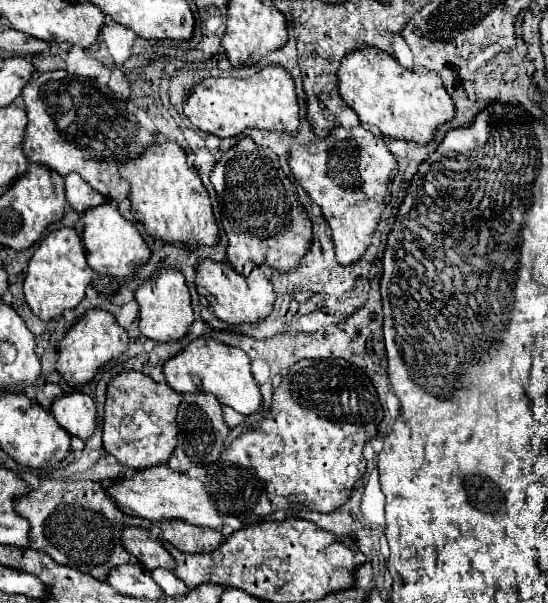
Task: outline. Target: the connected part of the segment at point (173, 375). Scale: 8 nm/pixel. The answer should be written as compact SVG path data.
M209 335L195 337L183 351L167 359L167 363L163 363L163 375L165 375L167 385L179 393L205 389L213 393L221 405L229 405L237 413L249 415L249 413L259 411L261 393L249 371L249 357L243 353L243 349L225 345Z

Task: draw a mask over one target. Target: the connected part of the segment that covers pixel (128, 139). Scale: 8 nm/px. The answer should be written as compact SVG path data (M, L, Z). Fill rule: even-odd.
M45 71L37 79L31 79L27 87L21 91L25 113L27 113L27 131L23 137L23 149L29 161L45 165L59 175L67 173L79 173L93 189L97 189L101 195L123 201L129 193L129 183L119 175L115 161L123 161L129 157L137 157L139 151L143 151L149 143L155 141L155 127L151 121L137 121L127 109L125 103L119 101L113 91L107 85L97 85L89 77L69 75L67 71Z

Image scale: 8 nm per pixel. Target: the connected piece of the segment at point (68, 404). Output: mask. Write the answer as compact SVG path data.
M79 391L63 393L61 397L55 397L51 405L51 413L67 433L77 435L81 439L93 435L97 423L97 411L91 395Z

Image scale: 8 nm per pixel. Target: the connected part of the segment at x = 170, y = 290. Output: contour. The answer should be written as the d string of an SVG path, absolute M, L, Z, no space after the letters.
M159 269L155 275L145 279L135 289L135 301L139 303L139 329L145 337L153 341L177 341L181 339L191 323L193 323L193 309L189 289L185 285L183 273L177 269Z

